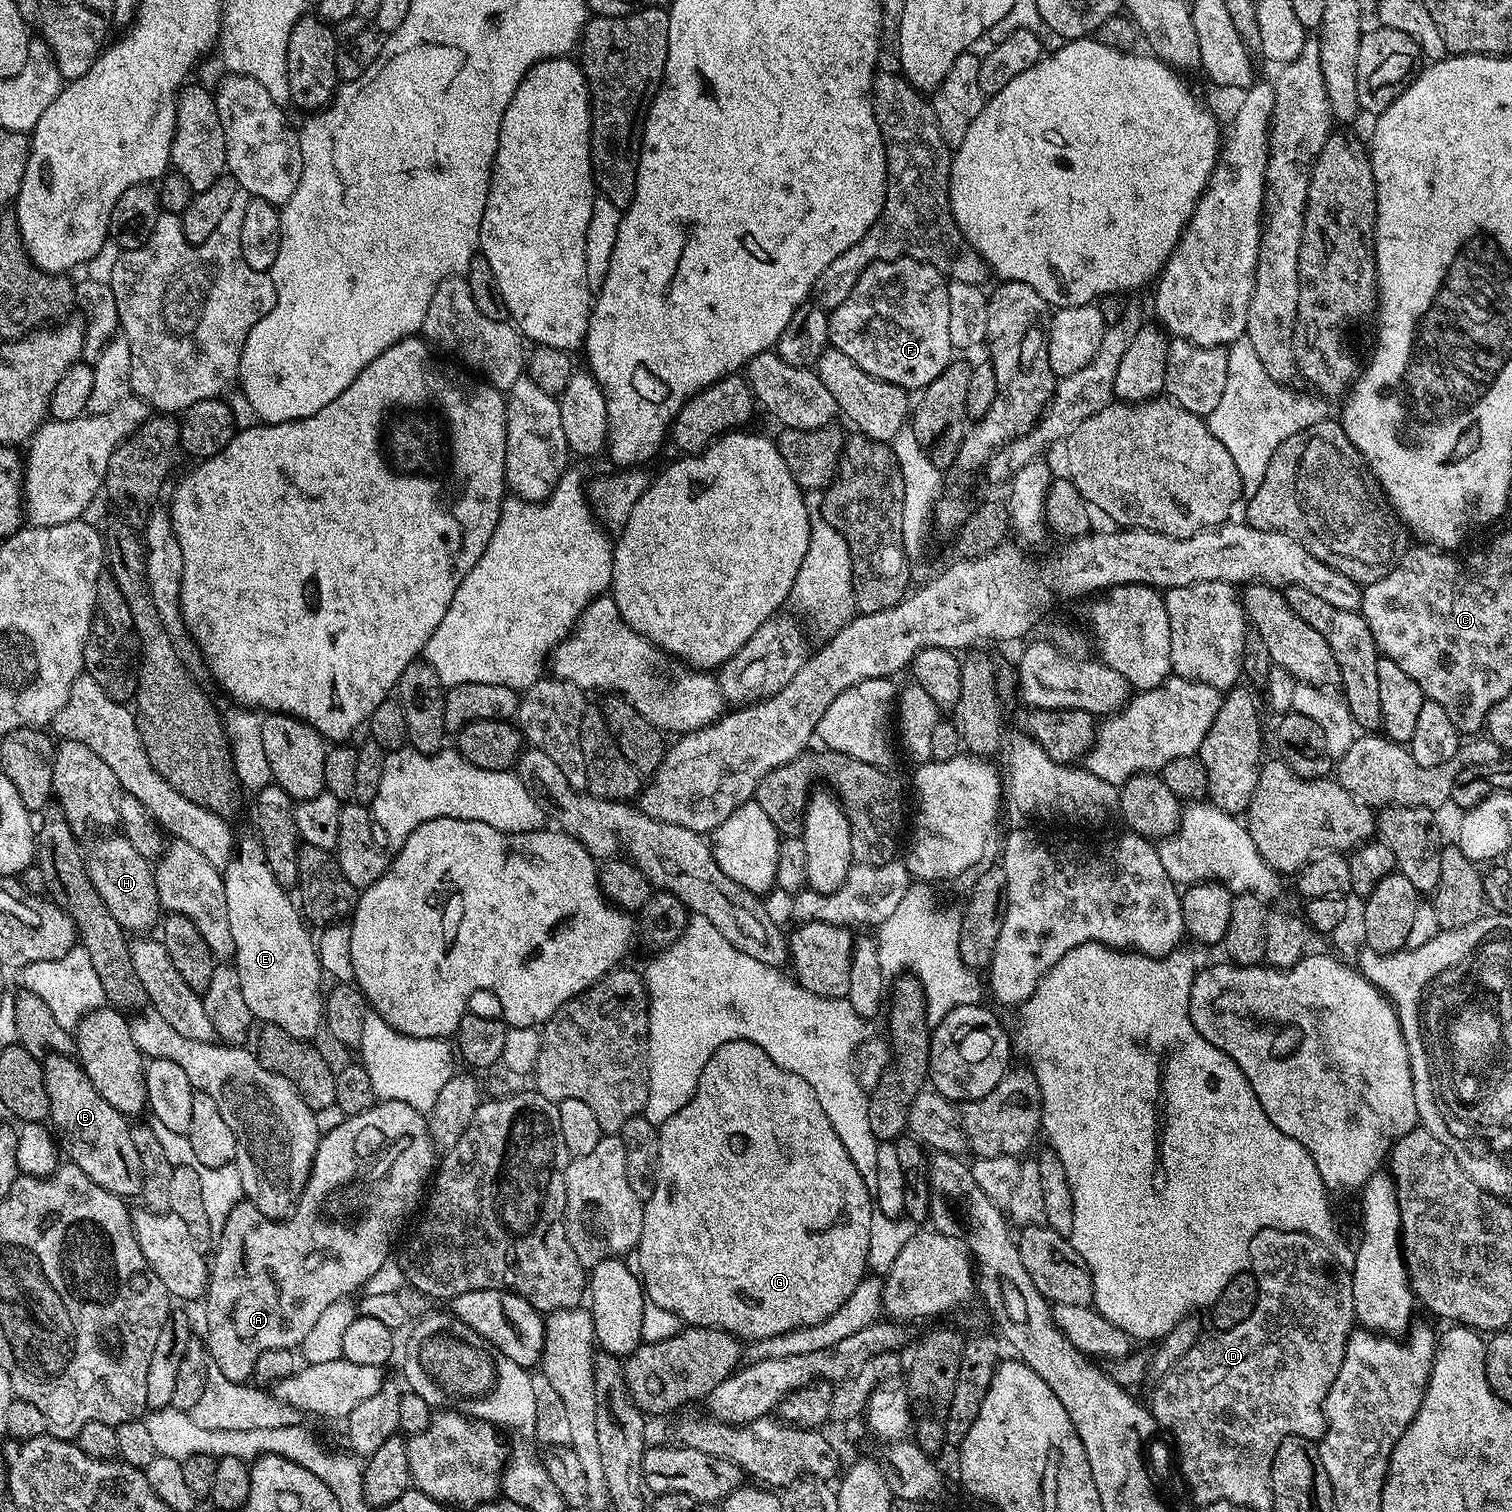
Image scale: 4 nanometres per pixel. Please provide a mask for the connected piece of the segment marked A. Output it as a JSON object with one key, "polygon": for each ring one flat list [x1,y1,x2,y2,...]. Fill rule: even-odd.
{"polygon":[[382,1100,379,1101,373,1108,370,1110,366,1110,362,1114,358,1114,357,1116,347,1117,340,1126,334,1128,334,1130,330,1130,329,1132,323,1133,320,1137,320,1141,318,1142,318,1146,316,1147,316,1157,314,1158,314,1162,312,1163,312,1169,310,1170,310,1174,308,1175,308,1181,306,1182,306,1186,304,1187,304,1192,300,1195,300,1199,297,1200,295,1208,292,1209,291,1212,288,1213,287,1216,279,1219,272,1220,266,1214,262,1214,262,1210,258,1210,253,1204,247,1202,237,1202,232,1205,232,1209,230,1210,229,1217,226,1218,225,1228,222,1230,220,1235,218,1235,218,1239,214,1244,214,1251,210,1256,210,1271,208,1273,208,1290,206,1293,206,1299,203,1301,204,1304,204,1320,208,1323,208,1336,206,1335,206,1347,208,1350,208,1358,209,1361,222,1372,226,1376,226,1378,234,1381,236,1384,243,1384,245,1382,252,1380,252,1371,254,1370,254,1366,258,1362,258,1358,263,1354,266,1350,274,1350,275,1348,290,1348,293,1350,299,1349,303,1342,303,1339,306,1338,306,1334,310,1333,310,1330,314,1330,314,1326,318,1322,318,1318,323,1316,325,1312,329,1311,333,1306,332,1304,336,1304,339,1302,343,1296,348,1296,351,1292,359,1293,361,1289,365,1287,365,1284,370,1278,373,1278,374,1274,378,1273,380,1267,386,1263,394,1252,394,1245,397,1243,396,1235,400,1232,400,1227,404,1224,404,1219,407,1218,408,1215,411,1214,412,1211,417,1208,421,1203,422,1197,426,1192,426,1185,429,1183,430,1177,434,1172,434,1165,438,1160,438,1152,437,1149,432,1147,432,1139,430,1138,430,1134,428,1133,428,1121,426,1119,425,1113,419,1112,418,1110,414,1110,414,1106,406,1106,406,1102,398,1102,397,1100]]}

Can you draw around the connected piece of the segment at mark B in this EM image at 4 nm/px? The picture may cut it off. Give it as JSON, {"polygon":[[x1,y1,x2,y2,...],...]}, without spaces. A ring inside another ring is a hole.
{"polygon":[[52,1054,43,1061,43,1065,46,1098,50,1098,48,1120,55,1135,59,1137,58,1144,63,1155,71,1163,77,1164,82,1174,98,1182,102,1190,110,1190,110,1194,121,1198,139,1197,142,1186,142,1162,138,1162,138,1150,130,1138,129,1121,118,1110,114,1110,114,1106,110,1106,110,1102,106,1102,106,1098,98,1094,98,1090,94,1090,90,1078,86,1078,84,1069,75,1059,64,1054]]}

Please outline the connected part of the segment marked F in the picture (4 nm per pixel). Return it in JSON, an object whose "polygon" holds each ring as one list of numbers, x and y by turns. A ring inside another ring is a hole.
{"polygon":[[899,256,896,260,875,260,861,272,846,302,831,309,828,342,831,347,846,354,850,362,866,370,866,374,905,390,923,390,954,359,954,349,950,342,948,280,934,266,921,260,912,260,908,256]]}

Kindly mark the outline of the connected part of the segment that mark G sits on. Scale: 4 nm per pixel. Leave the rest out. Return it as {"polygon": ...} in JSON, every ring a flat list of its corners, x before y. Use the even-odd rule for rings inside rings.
{"polygon":[[731,1040,718,1046,718,1050,714,1050,714,1054,710,1054,710,1062,706,1062,706,1066,702,1066,702,1074,698,1078,698,1090,694,1090,694,1098,690,1098,690,1102,686,1102,686,1106,682,1106,682,1110,678,1110,678,1114,666,1118,666,1122,659,1125,659,1130,660,1153,658,1154,656,1184,652,1188,651,1194,643,1201,642,1234,640,1243,634,1252,634,1256,640,1259,638,1275,644,1285,647,1299,651,1303,662,1306,662,1310,670,1310,670,1314,674,1314,685,1325,697,1328,720,1328,744,1342,747,1340,763,1342,770,1339,771,1336,784,1336,788,1332,795,1332,798,1328,814,1326,818,1322,830,1318,830,1314,834,1314,834,1310,838,1310,838,1306,842,1306,842,1302,846,1302,846,1298,850,1298,850,1294,854,1294,854,1286,858,1286,858,1282,864,1279,869,1271,868,1247,870,1246,871,1226,874,1221,874,1196,866,1186,862,1174,858,1174,858,1166,854,1166,850,1154,846,1154,846,1146,842,1146,838,1134,834,1134,834,1126,830,1126,830,1118,826,1118,826,1110,822,1110,822,1102,818,1102,818,1098,814,1098,814,1090,810,1090,810,1082,806,1082,806,1078,798,1078,798,1074,790,1074,790,1070,782,1070,782,1066,778,1066,770,1058,770,1054,766,1054,766,1050,762,1050,762,1046,754,1046,754,1042,745,1040]]}

